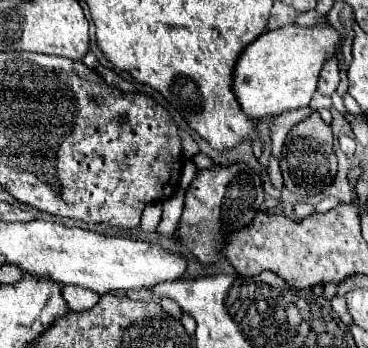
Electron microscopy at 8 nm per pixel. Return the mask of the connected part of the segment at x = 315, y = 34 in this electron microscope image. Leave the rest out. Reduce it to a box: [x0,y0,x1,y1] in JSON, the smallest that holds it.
[231,24,339,120]

